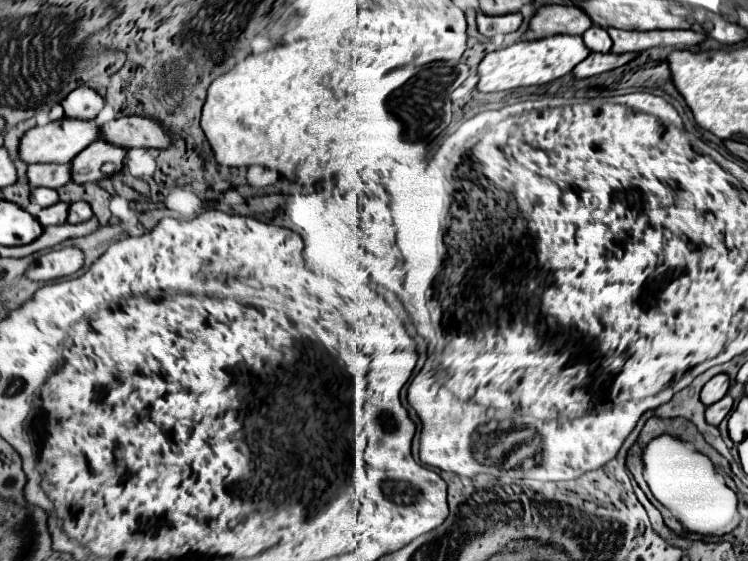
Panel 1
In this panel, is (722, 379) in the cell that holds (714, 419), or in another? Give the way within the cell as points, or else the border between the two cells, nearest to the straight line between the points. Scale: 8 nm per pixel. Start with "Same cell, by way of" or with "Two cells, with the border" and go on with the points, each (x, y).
Two cells, with the border (707, 407), (711, 406), (712, 404), (715, 404), (716, 402), (718, 402), (718, 400), (722, 400), (724, 396), (728, 395)

